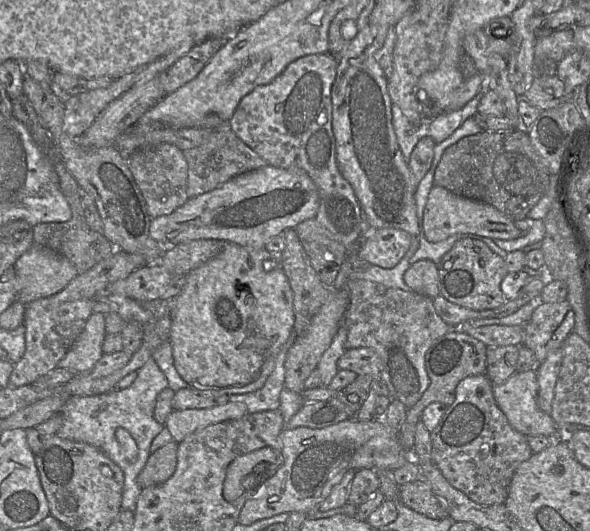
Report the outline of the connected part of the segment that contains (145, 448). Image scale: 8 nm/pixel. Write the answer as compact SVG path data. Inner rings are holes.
M150 358L140 370L134 382L124 389L113 389L107 393L93 396L71 396L67 398L59 415L63 418L57 436L76 441L84 442L101 450L108 458L116 463L124 473L124 487L121 501L121 509L135 512L137 500L141 488L137 477L145 467L150 456L150 446L153 439L164 428L163 424L154 418L154 409L158 394L168 387L164 373ZM118 428L127 430L138 448L135 461L128 461L121 452L121 447L117 441L115 432Z

